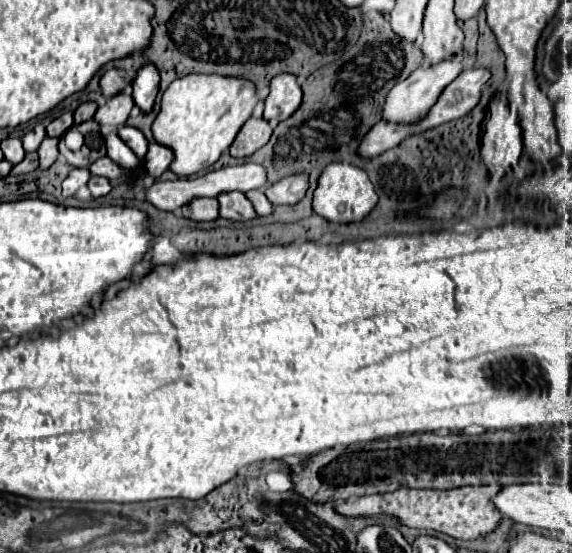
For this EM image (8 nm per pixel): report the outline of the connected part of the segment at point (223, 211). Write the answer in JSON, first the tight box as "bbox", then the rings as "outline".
{"bbox":[218,192,256,222],"outline":[[[228,192],[226,196],[218,196],[218,202],[220,202],[220,216],[226,220],[246,222],[256,218],[252,202],[242,192]]]}

